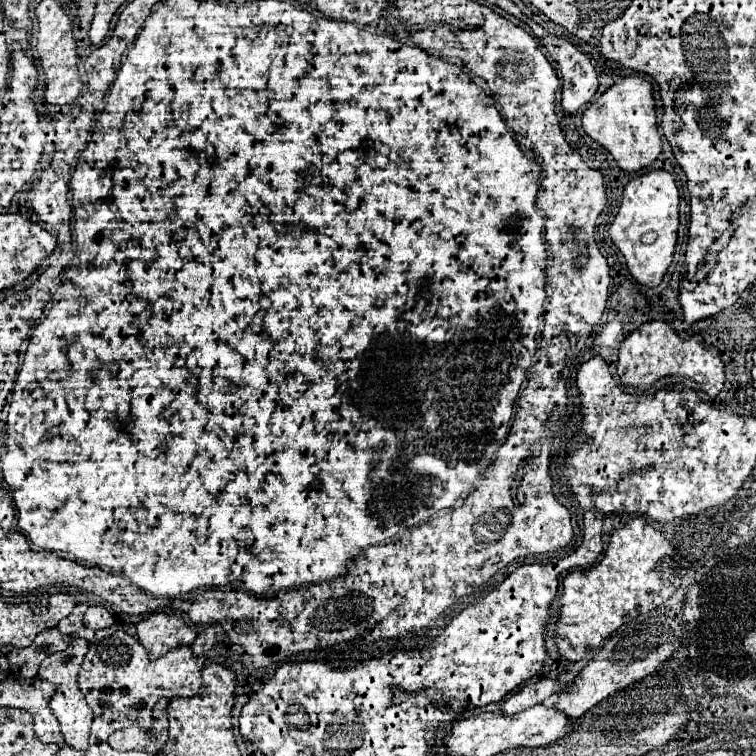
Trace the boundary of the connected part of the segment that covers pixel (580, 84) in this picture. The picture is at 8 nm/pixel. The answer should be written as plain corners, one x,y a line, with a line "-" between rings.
540,25
531,29
534,36
542,39
542,45
560,65
564,91
562,91
562,107
566,113
576,113
580,107
590,103
598,91
598,77
590,63
590,59
578,51
572,43
562,41
560,37
547,37
549,33

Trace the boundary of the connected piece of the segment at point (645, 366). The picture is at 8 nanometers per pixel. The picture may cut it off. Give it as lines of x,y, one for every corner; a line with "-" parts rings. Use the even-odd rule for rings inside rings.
662,319
646,321
636,331
626,335
618,355
618,375
624,385
648,389
656,379
664,375
684,375
694,379
708,397
716,397
724,383
724,363
714,345
708,345
700,333
690,339
680,339
678,333

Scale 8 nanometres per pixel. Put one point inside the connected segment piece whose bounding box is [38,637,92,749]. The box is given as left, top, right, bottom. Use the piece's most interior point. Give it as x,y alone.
68,704

